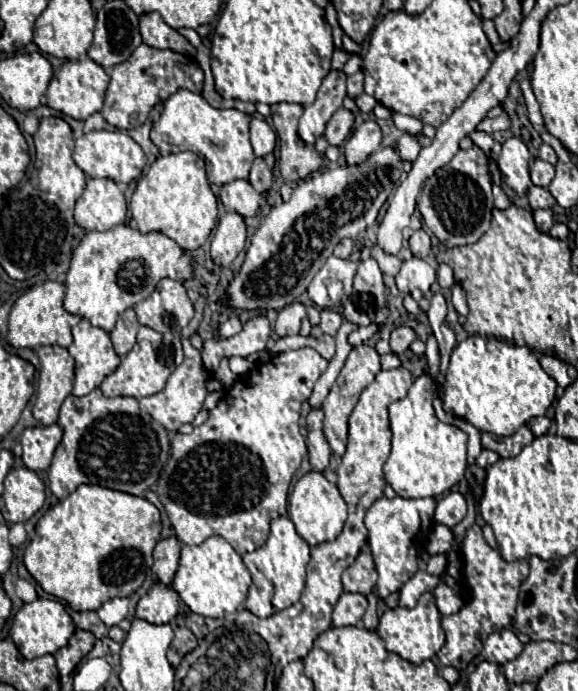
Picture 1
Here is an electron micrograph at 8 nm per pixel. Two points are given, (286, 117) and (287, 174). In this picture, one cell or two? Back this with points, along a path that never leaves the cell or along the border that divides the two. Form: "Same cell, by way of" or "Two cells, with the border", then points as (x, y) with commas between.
Same cell, by way of (293, 146)

